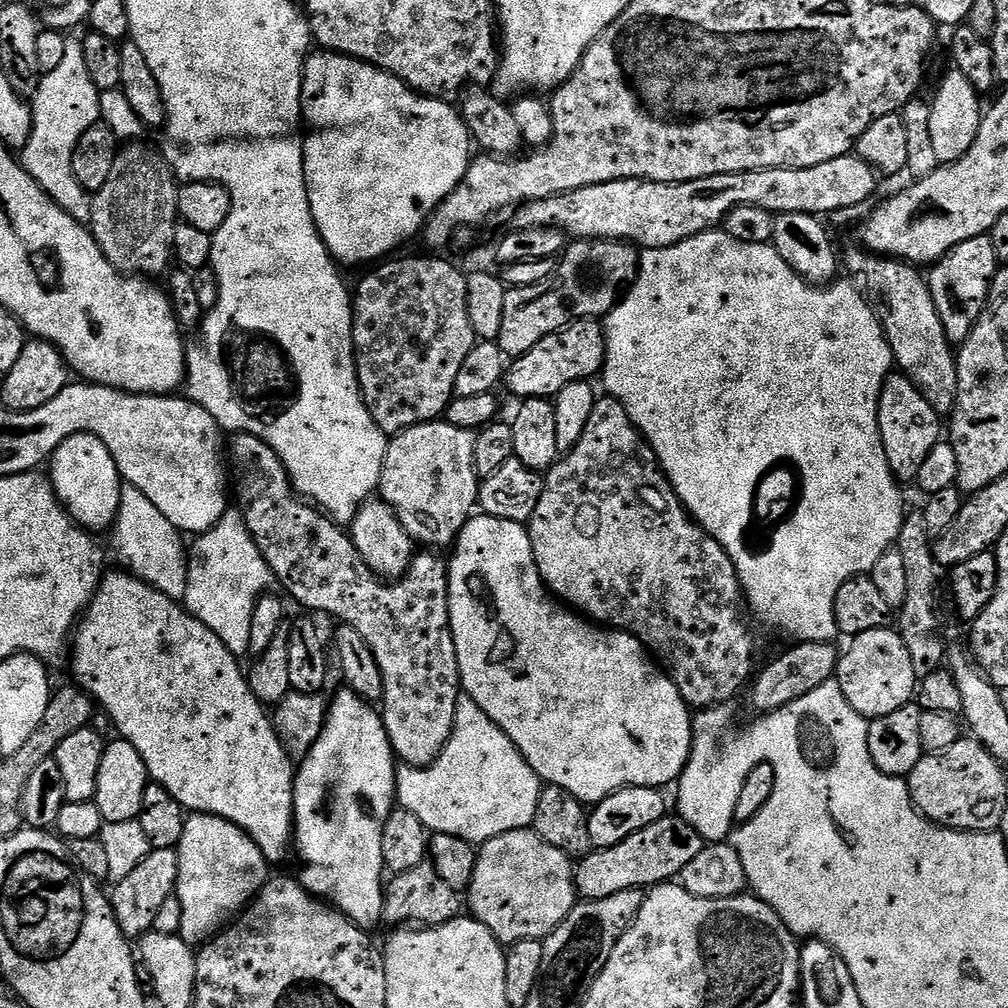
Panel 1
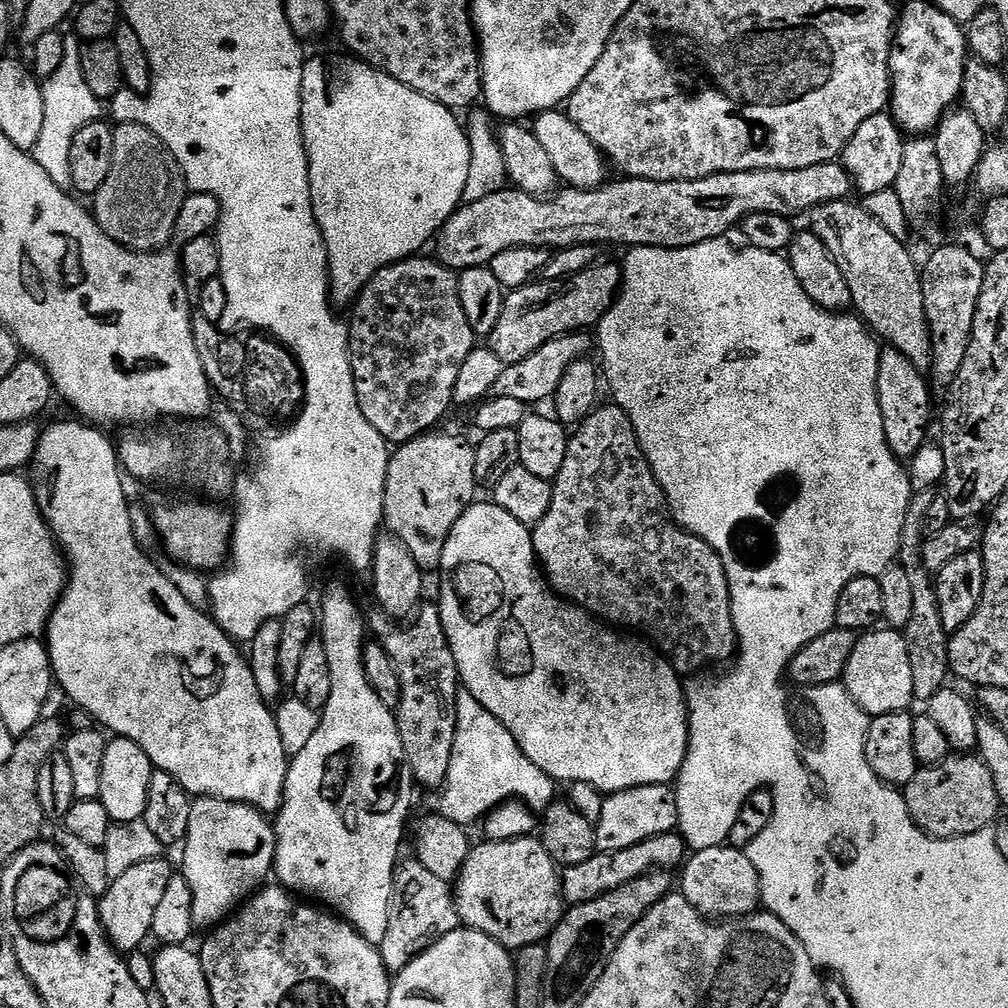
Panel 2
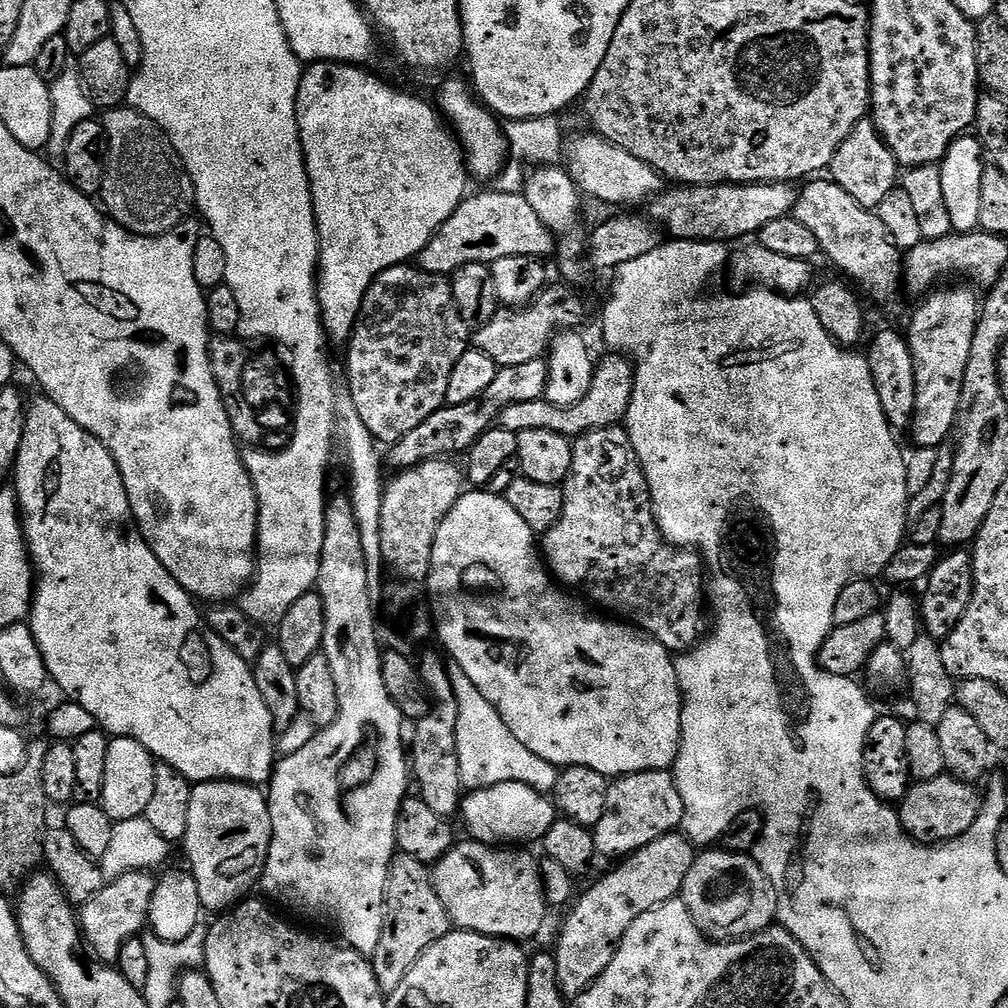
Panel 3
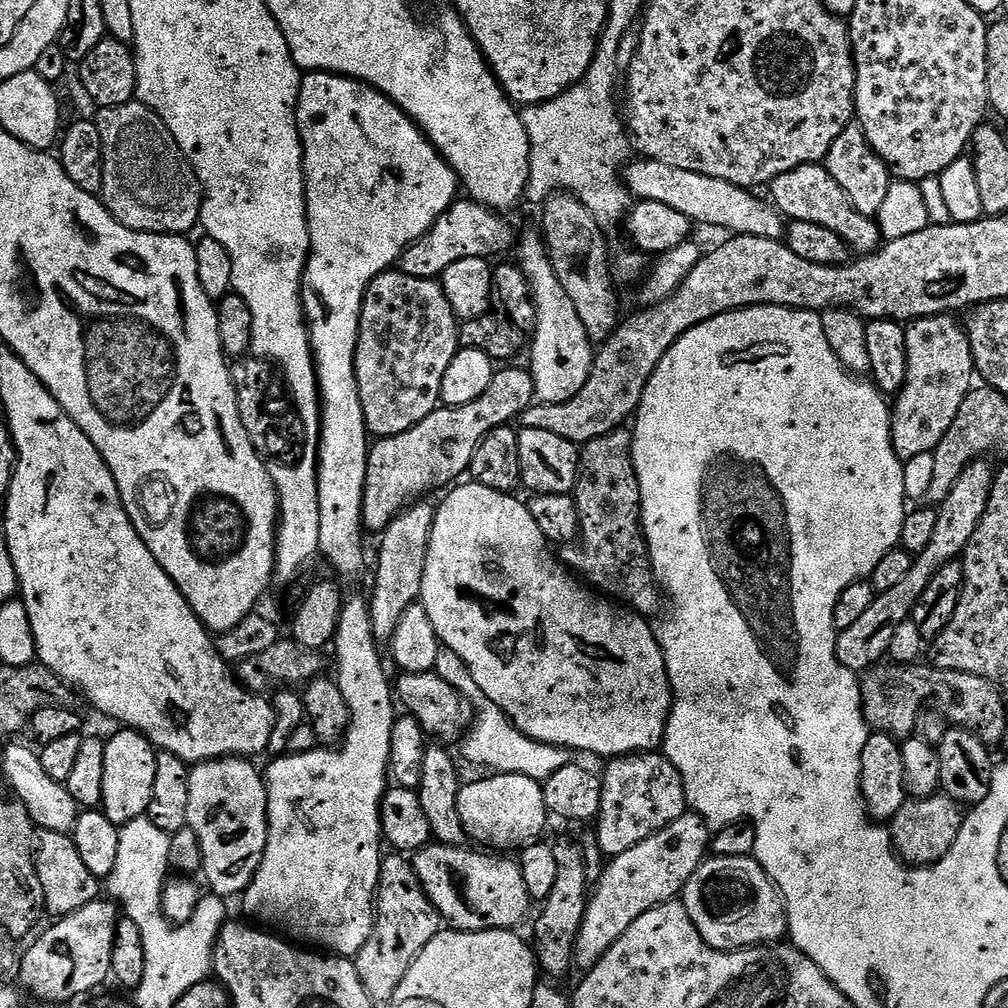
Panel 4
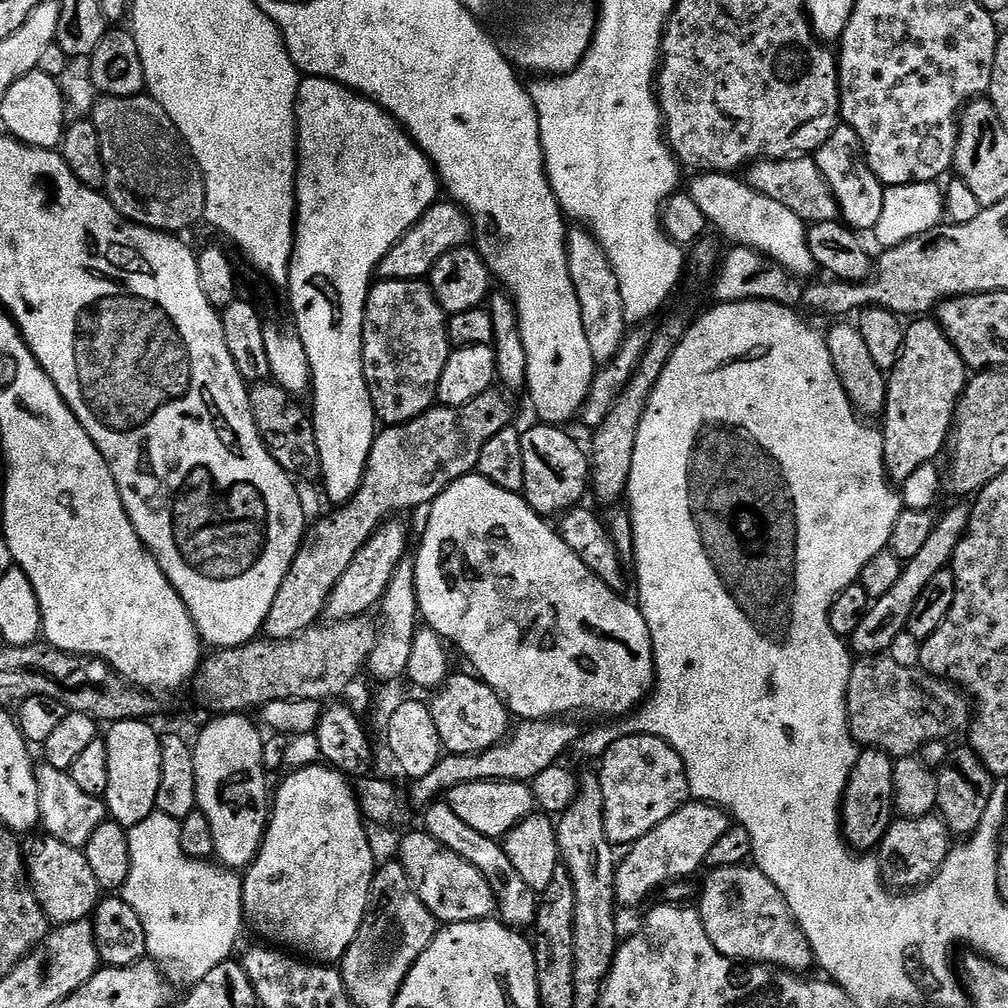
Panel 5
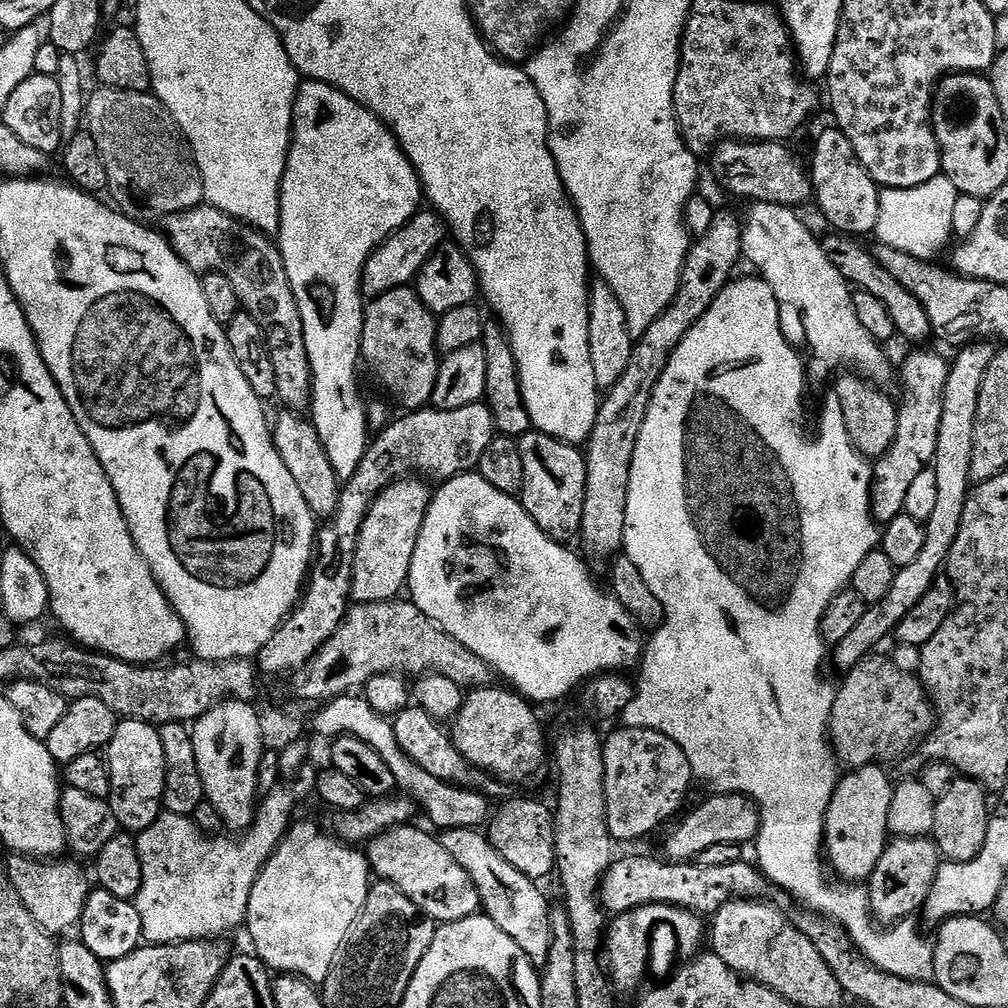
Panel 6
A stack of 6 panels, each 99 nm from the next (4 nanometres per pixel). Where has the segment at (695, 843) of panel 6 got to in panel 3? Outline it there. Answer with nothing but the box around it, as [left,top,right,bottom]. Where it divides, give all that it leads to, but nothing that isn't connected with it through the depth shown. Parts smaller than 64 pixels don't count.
[554,831,697,998]

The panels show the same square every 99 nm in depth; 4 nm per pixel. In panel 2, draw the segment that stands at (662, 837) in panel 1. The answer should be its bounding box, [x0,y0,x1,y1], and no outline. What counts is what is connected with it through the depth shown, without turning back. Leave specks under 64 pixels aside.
[560,830,685,905]

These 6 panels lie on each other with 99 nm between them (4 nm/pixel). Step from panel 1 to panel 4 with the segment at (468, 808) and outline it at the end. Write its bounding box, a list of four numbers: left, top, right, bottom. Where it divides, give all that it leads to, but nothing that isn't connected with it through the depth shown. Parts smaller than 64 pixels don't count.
[434,646,573,782]

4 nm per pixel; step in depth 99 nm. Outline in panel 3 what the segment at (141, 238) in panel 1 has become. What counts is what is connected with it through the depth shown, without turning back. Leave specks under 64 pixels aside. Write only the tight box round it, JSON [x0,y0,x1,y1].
[98,106,196,236]

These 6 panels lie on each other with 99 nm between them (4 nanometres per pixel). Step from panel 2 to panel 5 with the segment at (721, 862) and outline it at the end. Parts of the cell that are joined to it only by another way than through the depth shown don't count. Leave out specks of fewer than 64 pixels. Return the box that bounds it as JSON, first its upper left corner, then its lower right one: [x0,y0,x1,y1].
[698,866,813,974]

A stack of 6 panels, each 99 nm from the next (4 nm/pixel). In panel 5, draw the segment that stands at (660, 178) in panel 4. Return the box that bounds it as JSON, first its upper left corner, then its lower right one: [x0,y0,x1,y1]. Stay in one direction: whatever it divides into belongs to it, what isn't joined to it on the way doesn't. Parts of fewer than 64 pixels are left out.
[690,174,817,277]

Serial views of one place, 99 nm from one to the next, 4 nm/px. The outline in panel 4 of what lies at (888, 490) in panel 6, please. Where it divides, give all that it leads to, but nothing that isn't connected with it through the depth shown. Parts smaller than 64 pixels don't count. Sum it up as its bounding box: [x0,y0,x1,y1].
[892,314,976,461]

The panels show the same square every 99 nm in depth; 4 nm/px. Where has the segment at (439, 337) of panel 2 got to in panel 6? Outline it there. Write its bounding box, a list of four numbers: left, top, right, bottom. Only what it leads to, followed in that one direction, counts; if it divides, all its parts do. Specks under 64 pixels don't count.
[360,287,442,410]

